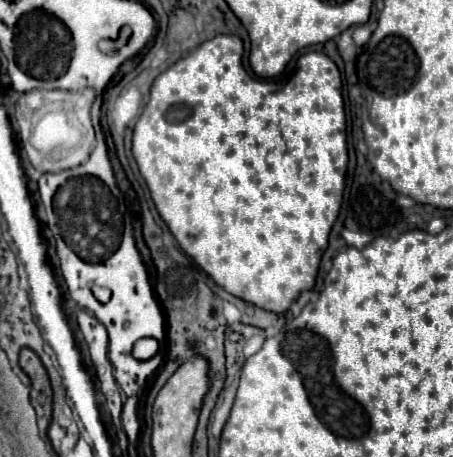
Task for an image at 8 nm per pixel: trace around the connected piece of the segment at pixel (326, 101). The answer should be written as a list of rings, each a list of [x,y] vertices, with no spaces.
[[[216,35],[214,39],[202,43],[194,49],[186,59],[176,61],[164,73],[160,73],[150,89],[150,101],[144,107],[132,137],[132,153],[138,163],[138,169],[148,185],[152,187],[152,201],[180,243],[180,247],[228,293],[240,297],[260,309],[272,313],[286,313],[290,305],[300,297],[302,291],[308,291],[316,283],[318,265],[322,259],[322,251],[328,247],[328,235],[332,225],[338,219],[338,211],[342,205],[344,193],[344,175],[348,165],[348,147],[346,147],[346,113],[342,99],[342,77],[336,63],[324,53],[304,53],[298,57],[296,73],[286,81],[286,85],[276,91],[270,89],[270,83],[254,79],[242,67],[244,45],[238,35]]]

